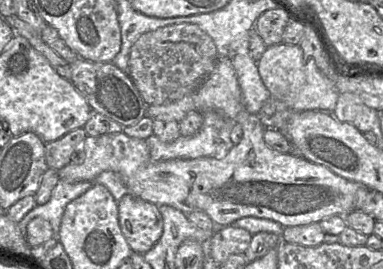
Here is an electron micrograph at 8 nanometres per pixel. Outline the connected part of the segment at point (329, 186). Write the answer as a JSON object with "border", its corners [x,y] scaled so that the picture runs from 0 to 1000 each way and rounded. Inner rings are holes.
{"border":[[[569,208],[556,264],[512,338],[454,379],[386,390],[381,431],[399,446],[470,454],[499,413],[533,420],[548,409],[572,416],[632,468],[629,524],[614,535],[582,587],[522,584],[410,602],[394,591],[389,546],[373,517],[337,509],[324,491],[248,509],[227,502],[209,558],[198,565],[201,621],[183,617],[180,602],[175,617],[151,632],[154,665],[178,680],[240,673],[272,636],[295,636],[313,654],[337,717],[405,762],[457,770],[486,796],[527,784],[567,844],[598,840],[616,818],[648,803],[708,814],[739,844],[783,840],[836,825],[867,799],[903,803],[930,781],[932,714],[958,691],[893,662],[859,628],[804,599],[778,569],[731,569],[697,543],[687,513],[692,472],[671,424],[655,424],[642,409],[614,260],[590,212]]]}

